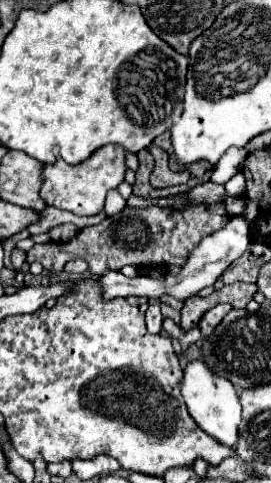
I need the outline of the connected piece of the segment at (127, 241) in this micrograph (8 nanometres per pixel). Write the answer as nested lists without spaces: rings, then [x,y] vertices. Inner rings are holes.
[[[222,203],[198,205],[184,211],[174,211],[164,207],[148,207],[148,209],[126,207],[116,217],[104,219],[94,227],[78,231],[78,235],[66,243],[34,245],[28,251],[28,263],[40,261],[46,271],[62,273],[68,261],[80,257],[90,263],[92,275],[102,275],[104,271],[120,271],[124,265],[158,267],[166,263],[184,263],[202,237],[222,229],[228,221],[230,217]]]

